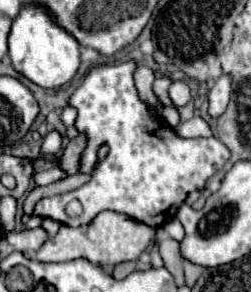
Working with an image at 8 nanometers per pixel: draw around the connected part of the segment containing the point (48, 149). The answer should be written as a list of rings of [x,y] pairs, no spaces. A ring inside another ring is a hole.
[[[52,131],[48,133],[49,135],[46,135],[43,138],[42,146],[41,146],[41,155],[36,158],[31,159],[25,159],[24,163],[28,163],[29,161],[37,162],[43,158],[44,155],[51,154],[51,153],[57,153],[62,150],[62,138],[63,136],[58,133],[57,131]]]

